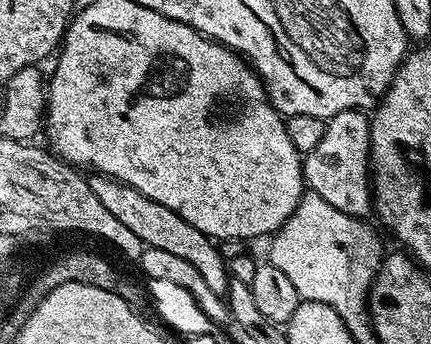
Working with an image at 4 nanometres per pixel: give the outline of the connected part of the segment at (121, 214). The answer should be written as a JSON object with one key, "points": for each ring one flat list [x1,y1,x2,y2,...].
{"points":[[92,173,89,178,93,188,93,196,101,200,101,204,109,211,120,224,125,224,133,236,143,241,144,247,152,246,161,248,164,252,170,252,181,256,205,280,205,285,210,291,220,295,226,295,229,281,229,262,222,258,218,245,205,232,193,228,189,220,177,216,173,208,165,208,165,204,157,204,157,200,149,200,141,192,137,192,129,184,118,182,116,178,109,178,106,174]]}

